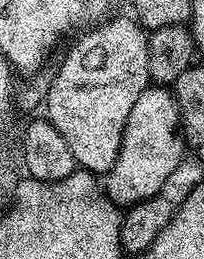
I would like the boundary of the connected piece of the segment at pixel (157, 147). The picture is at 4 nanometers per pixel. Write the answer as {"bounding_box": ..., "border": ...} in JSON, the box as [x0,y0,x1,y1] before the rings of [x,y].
{"bounding_box":[102,84,186,208],"border":[[[149,84],[142,96],[138,96],[134,108],[130,108],[130,116],[126,116],[118,160],[114,160],[114,164],[102,178],[104,193],[114,205],[121,208],[145,202],[160,191],[170,172],[174,172],[174,168],[185,161],[184,150],[186,151],[186,143],[180,132],[178,104],[171,89]]]}

